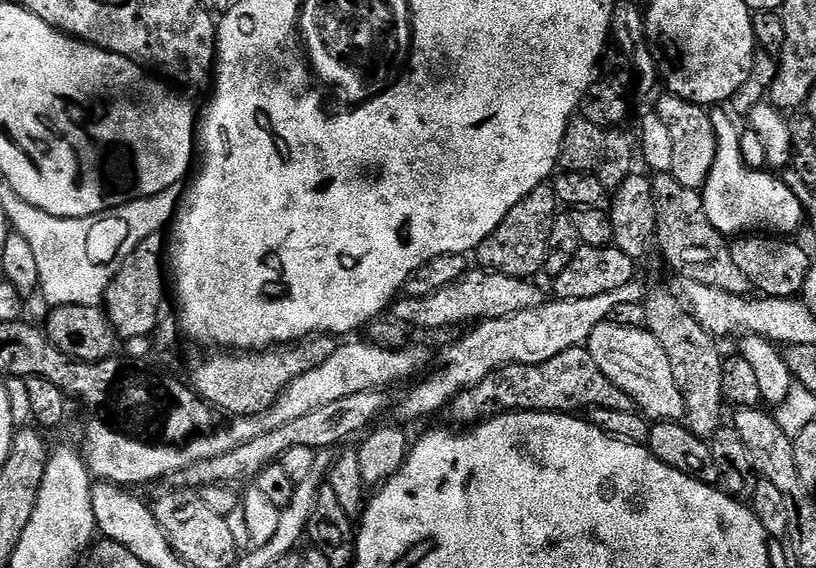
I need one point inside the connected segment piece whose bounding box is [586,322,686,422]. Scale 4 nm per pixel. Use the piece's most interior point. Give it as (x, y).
(632, 358)

